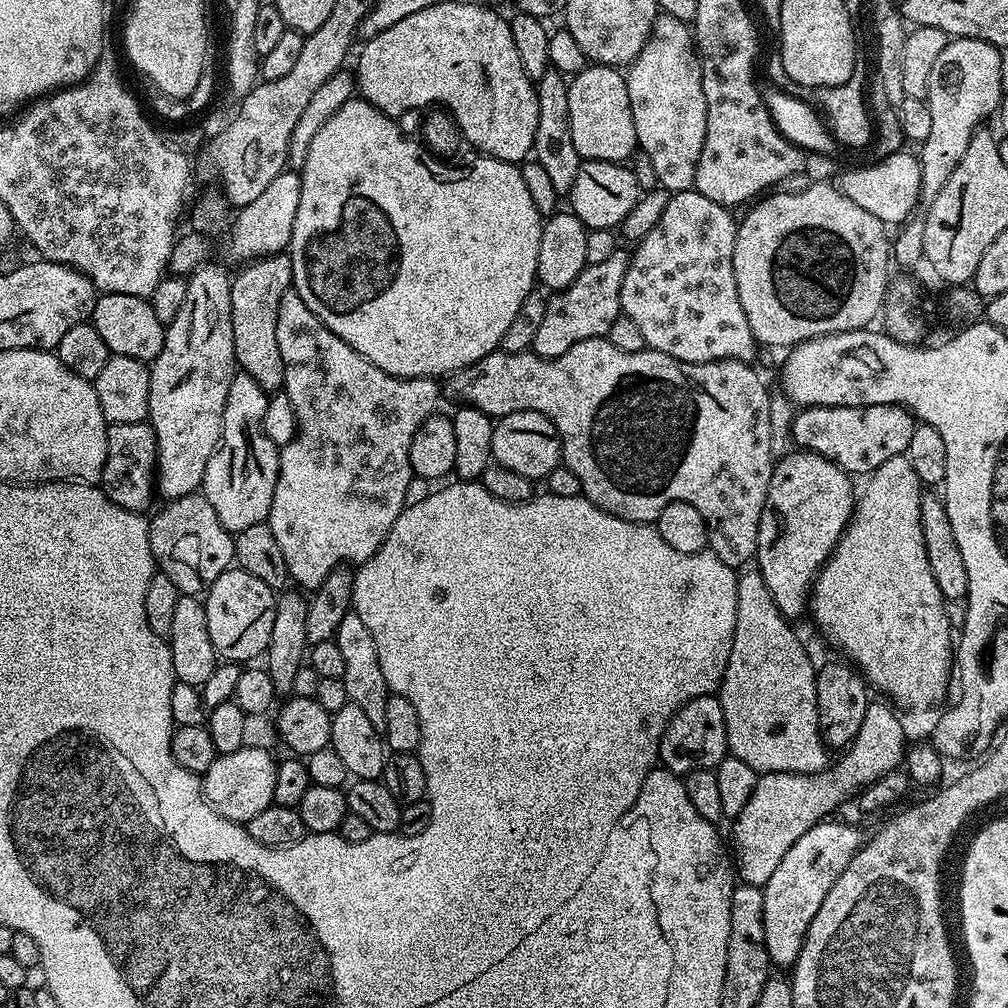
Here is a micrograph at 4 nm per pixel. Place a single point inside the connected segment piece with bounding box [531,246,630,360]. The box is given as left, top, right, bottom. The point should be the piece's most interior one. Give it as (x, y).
(586, 309)

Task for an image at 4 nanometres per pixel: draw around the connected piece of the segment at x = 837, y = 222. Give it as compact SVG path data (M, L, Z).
M835 183L832 184L812 184L809 188L804 188L801 192L780 192L784 190L776 190L771 194L765 195L763 198L757 199L755 203L747 209L748 213L744 216L744 221L741 219L736 226L736 241L734 242L734 282L738 286L738 298L742 302L742 310L746 310L746 322L750 322L750 330L754 334L757 345L764 346L769 344L772 348L784 348L783 350L791 349L793 346L813 340L819 336L826 334L834 334L835 332L852 332L855 328L868 328L871 325L871 320L881 315L884 306L884 295L888 292L890 283L890 275L888 276L888 260L890 264L890 232L885 224L878 218L874 218L874 214L870 214L866 210L862 210L862 206L858 206L858 202L850 202L850 198L845 192L840 191Z

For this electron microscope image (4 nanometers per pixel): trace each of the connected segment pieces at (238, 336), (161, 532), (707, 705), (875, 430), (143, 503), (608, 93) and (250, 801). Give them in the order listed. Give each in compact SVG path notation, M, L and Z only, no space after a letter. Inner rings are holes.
M287 254L262 256L243 265L240 273L232 276L230 290L230 314L234 326L234 354L239 371L250 374L258 386L262 386L269 394L279 393L284 387L284 363L282 350L278 350L278 302L282 302L282 294L292 288L292 258Z
M202 494L169 500L163 506L165 508L156 517L148 520L148 537L155 567L163 576L170 578L182 594L207 593L214 578L233 567L236 559L233 533L218 522L214 506L210 506Z
M715 695L699 696L686 702L673 714L660 740L659 763L669 772L687 774L703 768L715 769L729 755L726 718Z
M875 404L865 408L854 406L818 406L817 408L800 408L792 420L792 436L801 449L816 452L830 462L844 469L849 474L864 472L871 474L882 462L890 462L890 458L903 456L910 446L910 434L914 434L917 421L907 408L899 404Z
M147 422L109 424L106 442L106 466L102 466L99 487L118 506L143 513L156 488L156 435Z
M589 63L568 80L568 97L570 138L574 138L574 150L578 150L581 160L615 164L631 161L638 145L625 73L611 64Z
M243 747L230 754L219 754L215 762L202 774L204 799L219 816L236 824L247 825L250 818L262 814L274 798L274 778L277 761L267 748Z

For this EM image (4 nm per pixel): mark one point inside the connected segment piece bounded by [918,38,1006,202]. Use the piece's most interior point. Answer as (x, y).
(965, 88)

